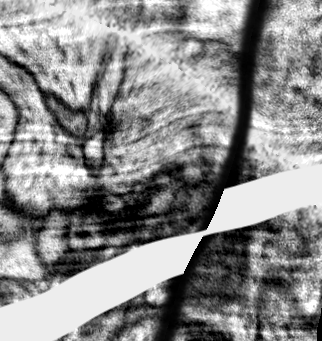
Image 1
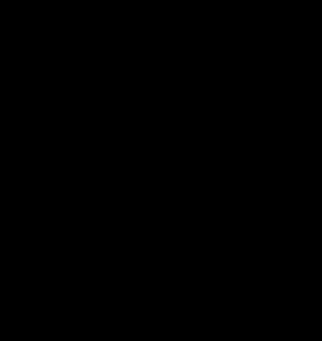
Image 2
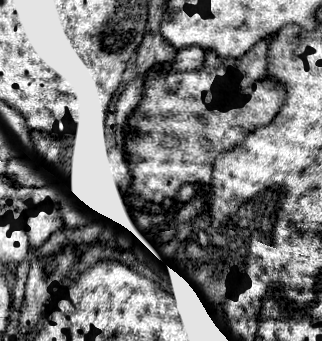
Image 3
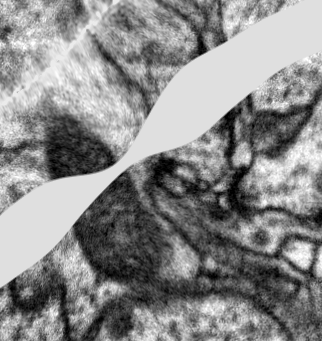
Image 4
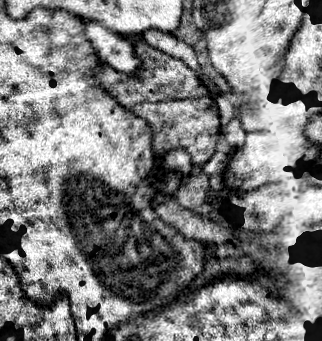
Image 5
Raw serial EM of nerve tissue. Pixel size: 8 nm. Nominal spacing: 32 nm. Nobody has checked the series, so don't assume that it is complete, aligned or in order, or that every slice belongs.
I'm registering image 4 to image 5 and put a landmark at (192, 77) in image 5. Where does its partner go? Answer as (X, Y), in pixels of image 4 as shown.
(194, 41)

